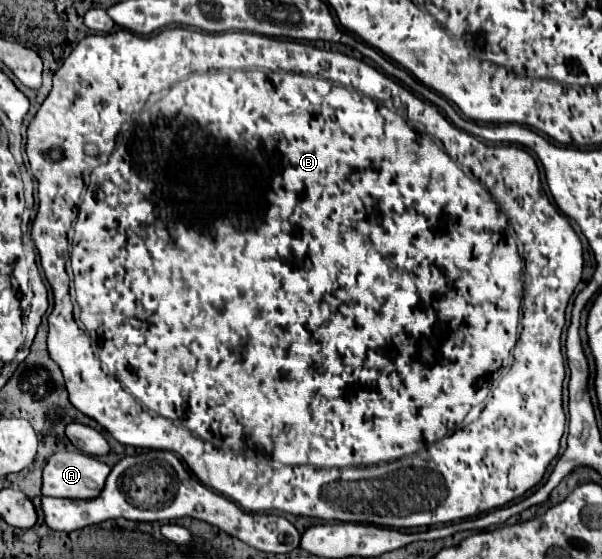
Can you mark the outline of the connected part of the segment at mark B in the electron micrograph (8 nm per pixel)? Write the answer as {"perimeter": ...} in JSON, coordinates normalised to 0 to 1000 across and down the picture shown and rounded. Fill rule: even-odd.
{"perimeter":[[[199,50],[199,54],[193,54],[193,57],[189,57],[189,61],[153,61],[153,64],[143,64],[143,68],[140,68],[140,72],[136,72],[136,75],[133,75],[133,79],[130,79],[130,82],[126,82],[126,86],[123,86],[123,89],[120,89],[120,97],[116,97],[116,100],[113,100],[113,104],[110,104],[110,107],[106,107],[106,114],[103,114],[103,118],[100,118],[100,125],[96,125],[96,129],[93,129],[93,132],[90,132],[90,154],[86,154],[86,161],[83,161],[83,168],[80,168],[80,175],[76,175],[76,179],[73,179],[73,186],[70,186],[70,190],[66,190],[66,197],[63,197],[63,200],[60,200],[60,208],[56,208],[56,211],[53,211],[53,218],[50,218],[50,225],[47,225],[47,247],[43,247],[43,275],[47,275],[47,290],[50,290],[50,304],[53,304],[53,311],[56,311],[56,318],[60,318],[60,322],[63,322],[63,379],[60,379],[60,390],[56,390],[56,397],[53,397],[53,433],[56,433],[56,440],[60,440],[60,447],[63,447],[63,458],[66,458],[66,472],[70,472],[70,483],[73,483],[73,494],[76,494],[76,501],[80,501],[80,504],[83,504],[83,512],[86,512],[86,522],[90,522],[90,555],[86,555],[86,562],[83,562],[83,565],[80,565],[80,580],[83,580],[83,594],[80,594],[80,626],[83,626],[83,640],[86,640],[86,644],[90,644],[90,648],[93,648],[93,651],[96,651],[96,655],[100,655],[100,662],[103,662],[103,669],[106,669],[106,680],[110,680],[110,698],[113,698],[113,708],[116,708],[116,719],[120,719],[120,726],[123,726],[123,730],[130,730],[130,733],[133,733],[133,737],[136,737],[136,741],[143,741],[143,744],[150,744],[150,748],[153,748],[153,751],[159,751],[159,755],[163,755],[163,758],[166,758],[166,762],[169,762],[169,766],[173,766],[173,769],[179,769],[179,776],[183,776],[183,780],[186,780],[186,784],[193,784],[193,787],[196,787],[196,791],[199,791],[199,794],[213,794],[213,798],[223,798],[223,801],[246,801],[246,805],[282,805],[282,809],[289,809],[289,812],[296,812],[296,816],[302,816],[302,819],[306,819],[306,826],[309,826],[309,830],[312,830],[312,834],[316,834],[316,841],[319,841],[319,844],[322,844],[322,848],[326,848],[326,852],[329,852],[329,859],[332,859],[332,862],[336,862],[336,866],[342,866],[342,869],[346,869],[346,873],[352,873],[352,877],[359,877],[359,880],[365,880],[365,884],[369,884],[369,887],[375,887],[375,891],[379,891],[379,894],[382,894],[382,898],[389,898],[389,902],[395,902],[395,905],[399,905],[399,909],[405,909],[405,912],[412,912],[412,916],[435,916],[435,912],[439,912],[439,916],[475,916],[475,919],[488,919],[488,923],[518,923],[518,927],[535,927],[535,930],[565,930],[565,934],[598,934],[598,937],[625,937],[625,941],[641,941],[641,945],[698,945],[698,941],[721,941],[721,937],[744,937],[744,934],[757,934],[757,930],[771,930],[771,927],[781,927],[781,923],[797,923],[797,919],[804,919],[804,916],[811,916],[811,912],[817,912],[817,909],[831,909],[831,905],[837,905],[837,902],[844,902],[844,898],[847,898],[847,894],[854,894],[854,891],[864,891],[864,887],[867,887],[867,884],[874,884],[874,880],[877,880],[877,877],[880,877],[880,873],[887,873],[887,869],[890,869],[890,866],[894,866],[894,862],[897,862],[897,859],[900,859],[900,852],[904,852],[904,844],[907,844],[907,837],[910,837],[910,830],[914,830],[914,826],[917,826],[917,823],[920,823],[920,816],[924,816],[924,812],[927,812],[927,801],[930,801],[930,784],[934,784],[934,778],[935,778],[935,775],[937,775],[937,769],[939,769],[939,762],[940,762],[940,744],[939,744],[939,739],[937,739],[937,730],[934,730],[934,683],[937,683],[937,673],[940,673],[940,648],[937,648],[937,637],[934,637],[934,623],[930,623],[930,601],[934,601],[934,587],[937,587],[937,580],[940,580],[940,547],[944,547],[944,537],[947,537],[947,530],[950,530],[950,522],[953,522],[953,519],[957,519],[957,512],[960,512],[960,504],[963,504],[963,501],[967,501],[967,472],[970,472],[970,465],[967,465],[967,433],[963,433],[963,426],[960,426],[960,419],[957,419],[957,415],[953,415],[953,408],[950,408],[950,404],[947,404],[947,397],[944,397],[944,394],[940,394],[940,390],[937,390],[937,386],[934,386],[934,383],[930,383],[930,379],[927,379],[927,376],[924,376],[924,372],[920,372],[920,369],[917,369],[917,365],[914,365],[914,358],[910,358],[910,351],[907,351],[907,343],[904,343],[904,340],[900,340],[900,329],[897,329],[897,308],[894,308],[894,297],[890,297],[890,290],[887,290],[887,283],[884,283],[884,279],[880,279],[880,275],[877,275],[877,272],[874,272],[874,268],[867,268],[867,265],[860,265],[860,261],[824,261],[824,258],[817,258],[817,261],[811,261],[811,258],[807,258],[807,254],[801,254],[801,250],[794,250],[794,247],[791,247],[791,243],[781,243],[781,240],[777,240],[777,236],[771,236],[771,233],[764,233],[764,229],[757,229],[757,225],[751,225],[751,222],[748,222],[748,216],[746,216],[746,215],[744,215],[744,213],[743,213],[743,211],[741,211],[741,209],[739,209],[739,208],[738,208],[738,206],[736,206],[736,204],[731,204],[731,200],[728,200],[728,191],[726,191],[726,190],[721,190],[721,188],[719,188],[719,186],[718,186],[718,184],[714,184],[714,182],[701,182],[701,179],[698,179],[698,175],[691,175],[691,172],[688,172],[688,168],[684,168],[684,165],[678,165],[678,161],[674,161],[674,157],[671,157],[671,154],[668,154],[668,150],[664,150],[664,147],[658,147],[658,143],[651,143],[651,140],[648,140],[648,136],[641,136],[641,132],[635,132],[635,129],[628,129],[628,125],[625,125],[625,122],[618,122],[618,118],[611,118],[611,114],[608,114],[608,111],[601,111],[601,107],[591,107],[591,104],[586,104],[586,102],[581,102],[581,100],[576,100],[576,98],[571,98],[571,97],[568,97],[568,95],[565,95],[565,93],[555,93],[555,91],[548,91],[548,89],[540,89],[540,88],[530,88],[530,86],[523,86],[523,84],[522,84],[522,82],[520,82],[520,81],[517,81],[517,79],[508,79],[508,77],[502,77],[502,75],[498,75],[498,73],[488,73],[488,72],[455,72],[455,68],[445,68],[445,64],[432,64],[432,61],[415,61],[415,57],[375,57],[375,61],[342,61],[342,57],[329,57],[329,54],[306,54],[306,50],[289,50],[289,54],[272,54],[272,57],[269,57],[269,61],[262,61],[262,64],[252,64],[252,68],[236,68],[236,64],[226,64],[226,61],[219,61],[219,57],[213,57],[213,54],[203,54],[203,50]],[[143,258],[156,258],[156,261],[163,261],[163,268],[166,268],[166,275],[163,275],[163,279],[159,279],[159,283],[153,283],[153,279],[143,279],[143,272],[140,272],[140,261],[143,261]],[[150,301],[153,301],[153,311],[150,311],[150,333],[146,333],[146,340],[143,340],[143,343],[140,343],[140,351],[136,351],[136,333],[140,333],[140,311],[143,311],[143,304],[150,304]],[[130,376],[133,376],[133,383],[140,383],[140,394],[146,394],[146,390],[150,390],[150,394],[153,394],[153,390],[156,390],[156,383],[159,383],[159,390],[156,390],[156,394],[159,394],[159,436],[156,436],[156,440],[150,440],[150,436],[143,436],[143,433],[136,433],[136,422],[130,422],[130,415],[126,415],[126,419],[123,419],[123,429],[120,429],[120,440],[116,440],[116,436],[113,436],[113,411],[116,411],[116,408],[120,408],[120,397],[123,397],[123,394],[126,394],[126,383],[130,383]],[[113,440],[116,440],[116,476],[120,476],[120,490],[123,490],[123,512],[126,512],[126,540],[130,540],[130,544],[133,544],[133,547],[140,547],[140,551],[136,551],[136,555],[140,555],[140,558],[136,558],[136,565],[133,565],[133,569],[136,569],[136,576],[140,576],[140,587],[143,587],[143,590],[136,590],[136,587],[130,587],[130,580],[126,580],[126,572],[123,572],[123,562],[120,562],[120,537],[116,537],[116,526],[113,526],[113,487],[110,487],[110,451],[113,451]],[[847,626],[850,626],[850,644],[854,644],[854,655],[844,655],[844,669],[837,669],[837,676],[831,676],[831,683],[824,683],[824,691],[817,691],[817,680],[821,680],[821,669],[824,669],[824,662],[831,662],[831,658],[834,658],[834,648],[837,648],[837,644],[841,644],[841,640],[844,640],[844,633],[847,633]],[[801,719],[804,719],[804,726],[797,726],[797,730],[794,730],[794,733],[797,733],[797,741],[794,741],[794,744],[791,744],[791,748],[777,748],[777,758],[774,758],[774,762],[767,762],[767,755],[771,755],[771,751],[774,751],[774,744],[777,744],[777,737],[781,737],[781,733],[784,733],[784,730],[787,730],[787,726],[794,726],[794,723],[801,723]]]}

